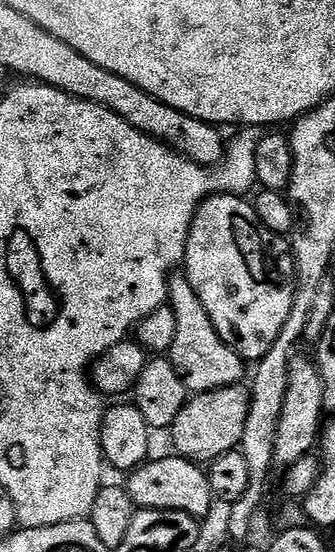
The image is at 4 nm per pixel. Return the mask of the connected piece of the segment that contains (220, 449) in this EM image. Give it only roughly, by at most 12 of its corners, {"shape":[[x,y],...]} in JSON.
{"shape":[[250,389],[186,400],[171,435],[176,455],[212,462],[243,438]]}

